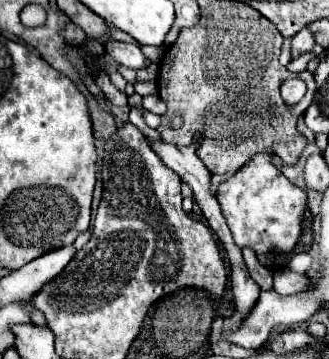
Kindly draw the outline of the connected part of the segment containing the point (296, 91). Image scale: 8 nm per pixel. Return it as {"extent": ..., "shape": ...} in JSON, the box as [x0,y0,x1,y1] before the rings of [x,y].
{"extent":[281,78,306,106],"shape":[[[291,78],[291,80],[285,80],[281,84],[281,96],[288,105],[294,106],[305,96],[306,85],[303,84],[303,80],[299,78]]]}

